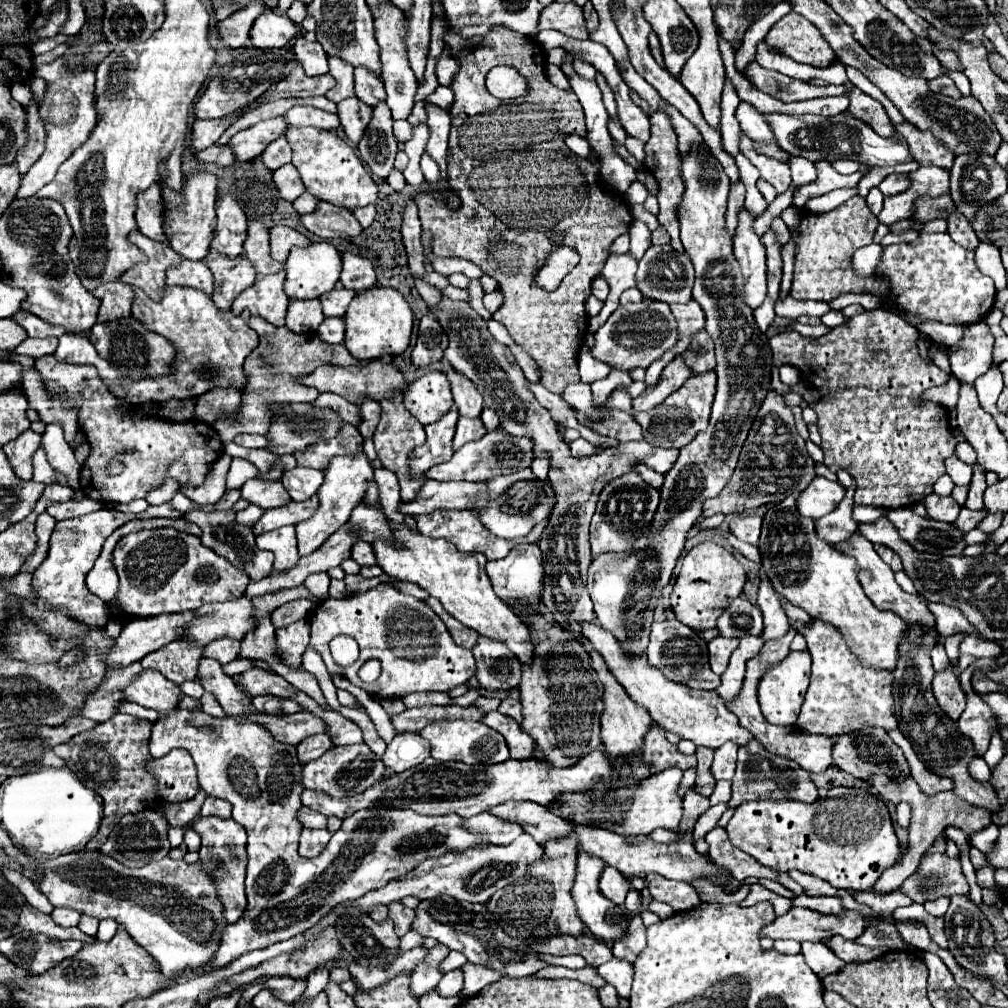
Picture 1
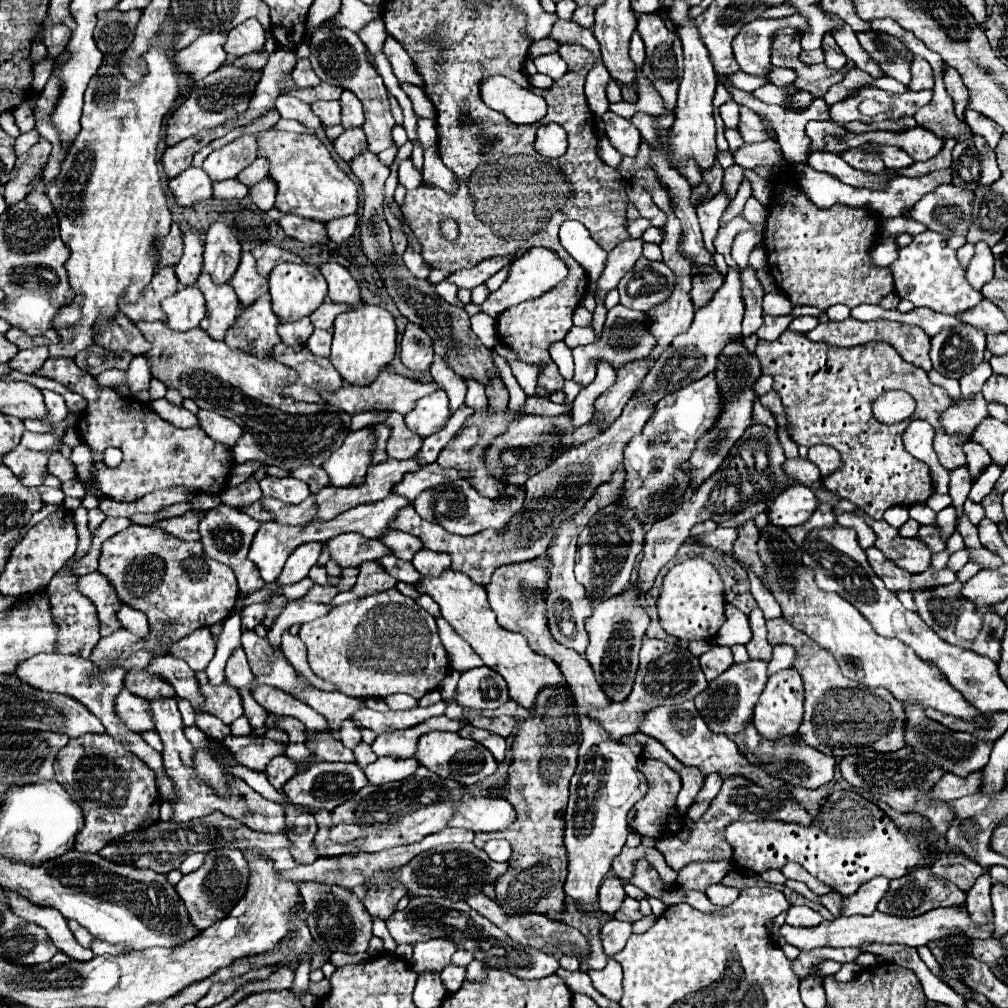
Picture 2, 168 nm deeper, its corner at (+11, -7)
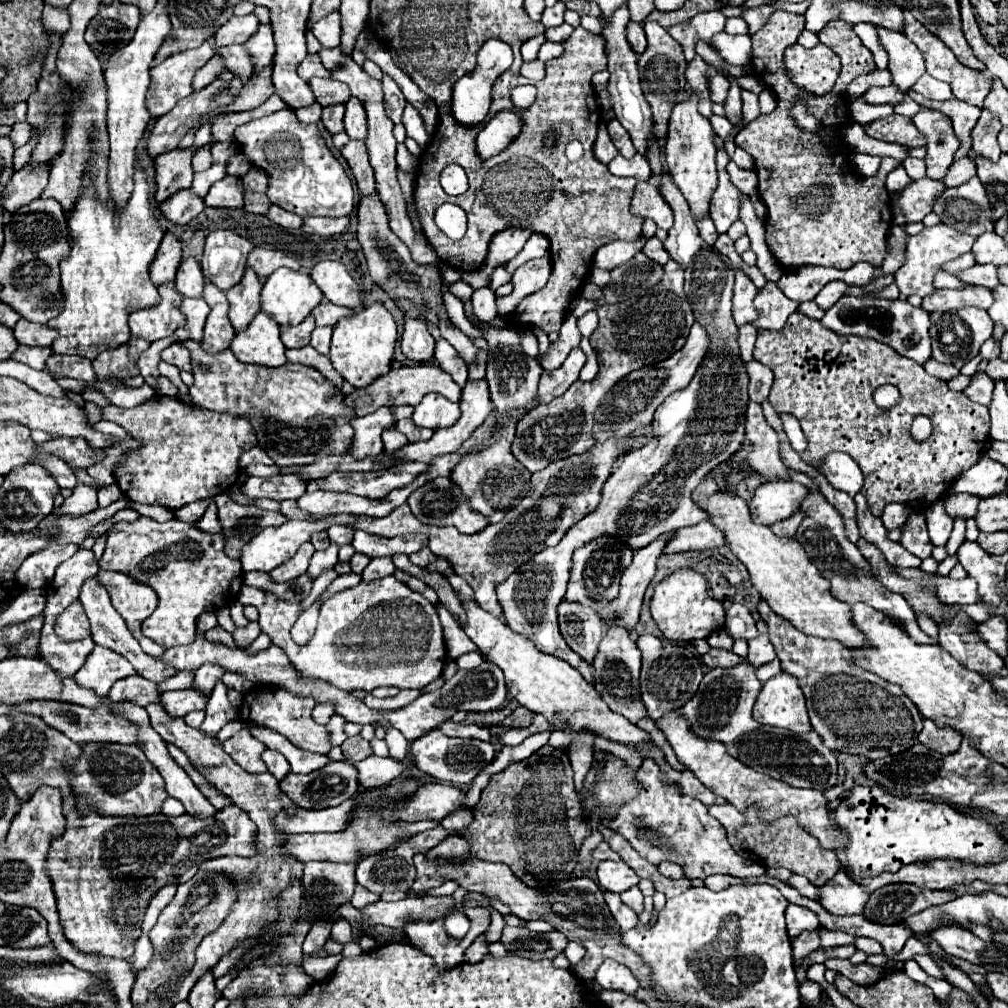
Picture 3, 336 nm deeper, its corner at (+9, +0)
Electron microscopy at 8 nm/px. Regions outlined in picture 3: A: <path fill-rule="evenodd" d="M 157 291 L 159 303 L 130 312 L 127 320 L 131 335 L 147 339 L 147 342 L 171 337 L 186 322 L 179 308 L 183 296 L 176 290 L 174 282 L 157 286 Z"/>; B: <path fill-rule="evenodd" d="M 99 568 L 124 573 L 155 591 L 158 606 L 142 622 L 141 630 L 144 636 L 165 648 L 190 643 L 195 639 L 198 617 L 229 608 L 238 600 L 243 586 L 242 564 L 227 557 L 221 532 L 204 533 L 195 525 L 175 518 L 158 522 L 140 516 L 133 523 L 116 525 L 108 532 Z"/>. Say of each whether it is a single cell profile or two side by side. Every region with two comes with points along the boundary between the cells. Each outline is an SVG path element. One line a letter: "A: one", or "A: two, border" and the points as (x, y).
A: one
B: one

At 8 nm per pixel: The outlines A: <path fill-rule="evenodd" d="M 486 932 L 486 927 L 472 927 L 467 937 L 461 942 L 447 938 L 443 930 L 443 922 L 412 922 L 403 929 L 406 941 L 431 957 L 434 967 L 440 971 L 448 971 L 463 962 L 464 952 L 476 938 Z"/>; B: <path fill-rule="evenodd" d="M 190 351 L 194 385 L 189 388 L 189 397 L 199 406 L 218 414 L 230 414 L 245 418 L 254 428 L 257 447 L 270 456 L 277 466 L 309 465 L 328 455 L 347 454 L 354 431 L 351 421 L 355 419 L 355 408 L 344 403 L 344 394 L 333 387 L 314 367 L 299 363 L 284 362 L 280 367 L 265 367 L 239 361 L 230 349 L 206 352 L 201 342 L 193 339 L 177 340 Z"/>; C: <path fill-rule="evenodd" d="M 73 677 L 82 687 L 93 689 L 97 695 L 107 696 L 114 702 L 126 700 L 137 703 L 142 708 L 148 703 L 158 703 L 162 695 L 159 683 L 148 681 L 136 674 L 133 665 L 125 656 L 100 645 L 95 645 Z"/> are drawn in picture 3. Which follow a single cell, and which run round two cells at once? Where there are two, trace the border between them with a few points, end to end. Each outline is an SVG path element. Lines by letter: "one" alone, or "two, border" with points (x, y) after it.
A: one
B: one
C: two, border (135, 674), (129, 674), (120, 678), (109, 689), (106, 693), (107, 695)

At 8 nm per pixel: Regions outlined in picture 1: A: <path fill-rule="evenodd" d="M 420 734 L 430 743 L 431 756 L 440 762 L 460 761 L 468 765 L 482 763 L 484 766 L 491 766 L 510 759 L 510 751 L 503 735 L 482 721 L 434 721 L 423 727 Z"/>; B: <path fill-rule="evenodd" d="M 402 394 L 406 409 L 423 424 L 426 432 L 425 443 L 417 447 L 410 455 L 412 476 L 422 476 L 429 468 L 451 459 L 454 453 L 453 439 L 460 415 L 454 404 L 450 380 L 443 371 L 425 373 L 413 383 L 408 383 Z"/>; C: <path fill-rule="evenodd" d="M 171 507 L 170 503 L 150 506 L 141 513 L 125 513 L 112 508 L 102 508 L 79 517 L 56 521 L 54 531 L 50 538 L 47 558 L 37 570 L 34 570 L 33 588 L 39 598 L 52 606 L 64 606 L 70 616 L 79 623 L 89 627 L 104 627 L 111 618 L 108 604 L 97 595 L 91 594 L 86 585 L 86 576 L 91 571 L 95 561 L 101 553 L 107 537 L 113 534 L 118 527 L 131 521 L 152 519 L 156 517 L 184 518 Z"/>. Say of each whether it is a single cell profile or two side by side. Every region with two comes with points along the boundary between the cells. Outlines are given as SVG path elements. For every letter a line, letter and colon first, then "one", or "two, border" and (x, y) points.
A: one
B: two, border (454, 406), (439, 418), (423, 425)
C: one

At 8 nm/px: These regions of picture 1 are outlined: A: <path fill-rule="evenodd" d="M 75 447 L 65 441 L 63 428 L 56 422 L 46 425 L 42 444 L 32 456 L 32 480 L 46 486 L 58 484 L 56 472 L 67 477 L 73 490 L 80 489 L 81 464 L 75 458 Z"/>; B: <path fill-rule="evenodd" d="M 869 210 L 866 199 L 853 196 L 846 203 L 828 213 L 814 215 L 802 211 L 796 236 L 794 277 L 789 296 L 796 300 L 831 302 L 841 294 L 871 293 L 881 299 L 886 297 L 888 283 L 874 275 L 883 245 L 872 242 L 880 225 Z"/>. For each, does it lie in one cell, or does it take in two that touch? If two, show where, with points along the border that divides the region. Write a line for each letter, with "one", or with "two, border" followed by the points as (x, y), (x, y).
A: two, border (43, 444), (45, 456), (50, 467), (55, 472)
B: two, border (872, 242), (860, 246), (851, 255), (851, 268), (857, 276), (873, 275)

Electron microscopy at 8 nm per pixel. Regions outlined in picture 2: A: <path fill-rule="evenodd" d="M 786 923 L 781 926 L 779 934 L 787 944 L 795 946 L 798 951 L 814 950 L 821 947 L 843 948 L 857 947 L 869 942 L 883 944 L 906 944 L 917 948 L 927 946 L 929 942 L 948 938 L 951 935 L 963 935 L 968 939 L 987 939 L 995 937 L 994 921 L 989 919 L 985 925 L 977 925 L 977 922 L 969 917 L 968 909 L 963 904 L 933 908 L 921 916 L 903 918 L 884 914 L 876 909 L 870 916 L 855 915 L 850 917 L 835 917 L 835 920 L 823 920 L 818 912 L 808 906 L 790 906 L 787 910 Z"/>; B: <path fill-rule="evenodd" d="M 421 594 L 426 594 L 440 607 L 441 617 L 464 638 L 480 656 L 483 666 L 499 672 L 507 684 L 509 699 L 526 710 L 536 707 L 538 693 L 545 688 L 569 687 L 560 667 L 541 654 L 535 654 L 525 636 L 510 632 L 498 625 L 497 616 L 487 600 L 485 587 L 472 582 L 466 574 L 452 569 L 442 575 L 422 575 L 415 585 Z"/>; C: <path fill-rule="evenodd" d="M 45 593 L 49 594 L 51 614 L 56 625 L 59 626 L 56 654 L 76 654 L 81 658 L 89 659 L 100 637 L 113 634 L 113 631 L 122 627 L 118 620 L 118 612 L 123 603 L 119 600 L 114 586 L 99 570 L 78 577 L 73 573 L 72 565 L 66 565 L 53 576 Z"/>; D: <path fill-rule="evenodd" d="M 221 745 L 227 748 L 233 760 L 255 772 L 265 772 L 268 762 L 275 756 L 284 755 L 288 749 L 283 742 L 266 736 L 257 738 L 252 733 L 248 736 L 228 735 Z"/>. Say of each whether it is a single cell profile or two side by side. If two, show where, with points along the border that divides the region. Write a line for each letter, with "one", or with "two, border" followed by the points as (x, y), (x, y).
A: two, border (823, 921), (811, 927), (796, 927), (785, 923)
B: one
C: two, border (79, 577), (76, 580), (76, 588), (95, 608), (98, 633), (101, 636)
D: one

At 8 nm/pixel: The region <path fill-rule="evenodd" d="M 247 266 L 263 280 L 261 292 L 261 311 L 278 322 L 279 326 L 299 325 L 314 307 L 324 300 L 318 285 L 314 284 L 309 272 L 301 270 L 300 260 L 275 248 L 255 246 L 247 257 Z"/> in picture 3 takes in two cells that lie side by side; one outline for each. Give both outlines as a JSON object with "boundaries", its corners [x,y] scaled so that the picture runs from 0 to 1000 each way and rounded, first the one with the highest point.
{"boundaries":[[[[253,244],[245,255],[245,264],[248,264],[253,272],[263,278],[277,265],[299,268],[298,258],[282,249],[275,249],[273,246],[262,246]]],[[[277,265],[261,280],[259,290],[259,309],[262,309],[276,319],[277,323],[297,322],[312,305],[321,298],[315,283],[312,282],[307,270]]]]}

